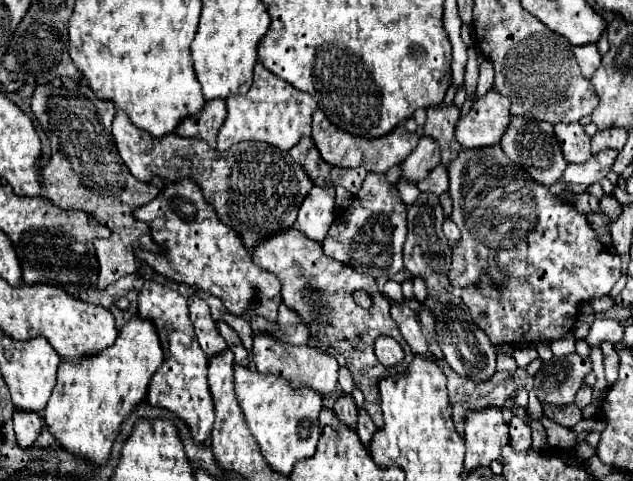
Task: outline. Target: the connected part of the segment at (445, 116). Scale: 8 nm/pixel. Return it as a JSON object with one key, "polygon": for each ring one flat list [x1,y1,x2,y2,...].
{"polygon":[[442,104,442,106,430,106,428,120,424,124,424,134,432,136,442,146,442,164,448,164,456,158,460,146,454,142,454,126,460,118,460,106]]}

